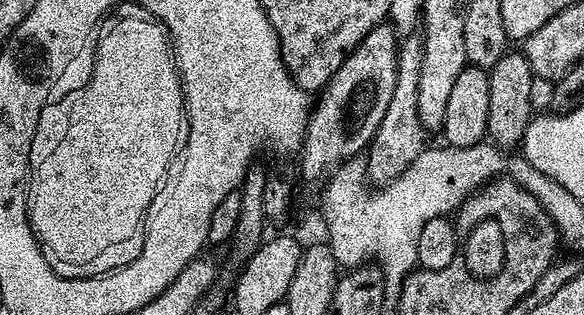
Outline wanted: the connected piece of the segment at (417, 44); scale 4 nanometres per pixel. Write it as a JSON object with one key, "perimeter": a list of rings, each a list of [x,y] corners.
{"perimeter":[[[419,33],[407,35],[399,43],[396,53],[394,96],[390,96],[386,116],[382,116],[382,124],[378,124],[378,132],[372,137],[372,145],[366,152],[368,177],[373,183],[391,182],[426,148],[426,131],[418,116],[418,72],[422,68],[423,51],[424,43]]]}

